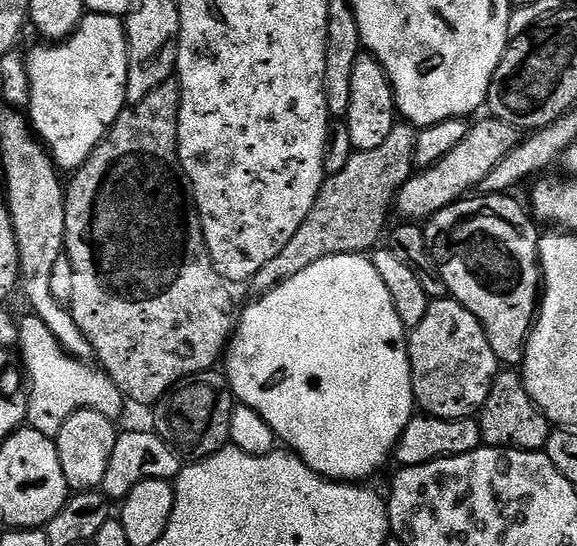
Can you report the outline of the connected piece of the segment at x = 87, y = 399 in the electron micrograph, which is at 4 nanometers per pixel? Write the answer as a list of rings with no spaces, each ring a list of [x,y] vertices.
[[[28,315],[20,329],[18,353],[22,358],[28,386],[26,421],[31,428],[42,431],[42,435],[56,438],[58,431],[62,431],[62,423],[83,409],[102,411],[102,415],[116,419],[126,406],[124,393],[108,378],[107,373],[87,360],[71,357],[58,343],[58,339],[54,339],[50,327],[46,327],[46,323],[34,315]]]

